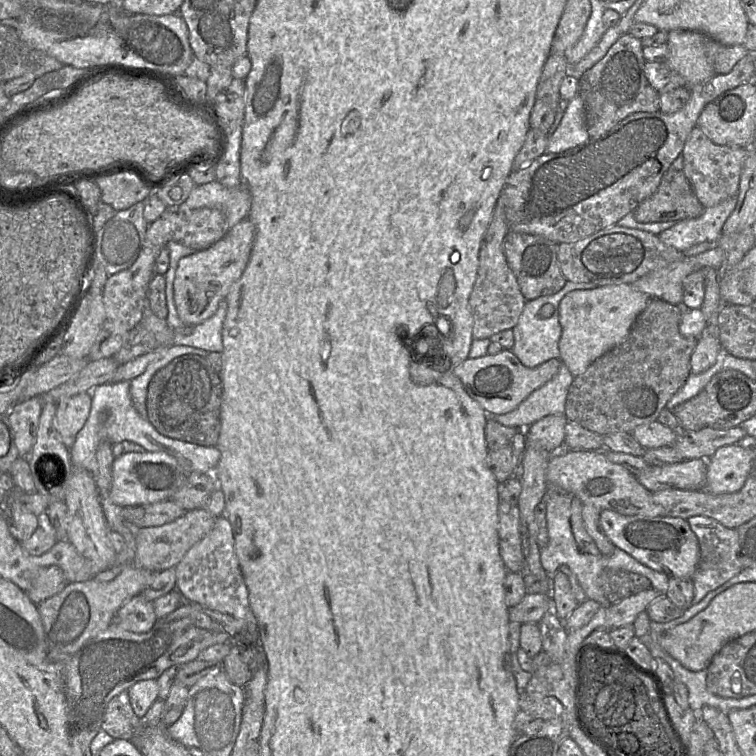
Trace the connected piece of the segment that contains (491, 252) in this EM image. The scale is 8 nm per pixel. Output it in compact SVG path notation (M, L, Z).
M498 199L480 248L478 275L469 298L474 320L474 339L486 339L499 332L513 330L526 303L517 278L509 267L504 254L503 243L507 233L508 226L505 209L500 199Z

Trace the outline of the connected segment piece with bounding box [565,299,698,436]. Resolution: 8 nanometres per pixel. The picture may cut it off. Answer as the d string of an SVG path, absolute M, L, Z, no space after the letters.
M651 299L636 319L627 339L595 360L581 375L574 378L569 388L565 416L584 428L606 436L632 431L639 425L657 420L667 403L685 384L691 372L691 356L698 338L680 333L682 312L677 305L661 299Z

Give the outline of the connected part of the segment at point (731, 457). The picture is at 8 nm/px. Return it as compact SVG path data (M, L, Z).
M738 444L719 448L708 459L705 490L715 495L738 492L754 463L752 453Z

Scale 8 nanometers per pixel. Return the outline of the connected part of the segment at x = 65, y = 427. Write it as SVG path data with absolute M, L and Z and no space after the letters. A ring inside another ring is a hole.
M83 392L65 398L57 404L56 428L67 448L72 448L77 434L85 425L91 410L91 403L91 394Z

